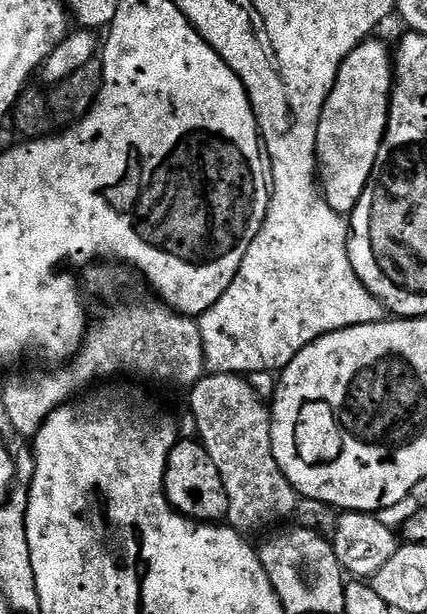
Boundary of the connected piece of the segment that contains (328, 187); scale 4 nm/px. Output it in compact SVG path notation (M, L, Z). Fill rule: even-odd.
M367 40L344 60L336 76L336 84L326 101L326 107L320 118L316 132L316 154L320 167L320 186L324 197L331 208L338 214L348 216L356 208L364 188L372 176L376 156L382 147L386 135L386 125L390 119L390 93L394 90L394 59L392 50L382 42Z

